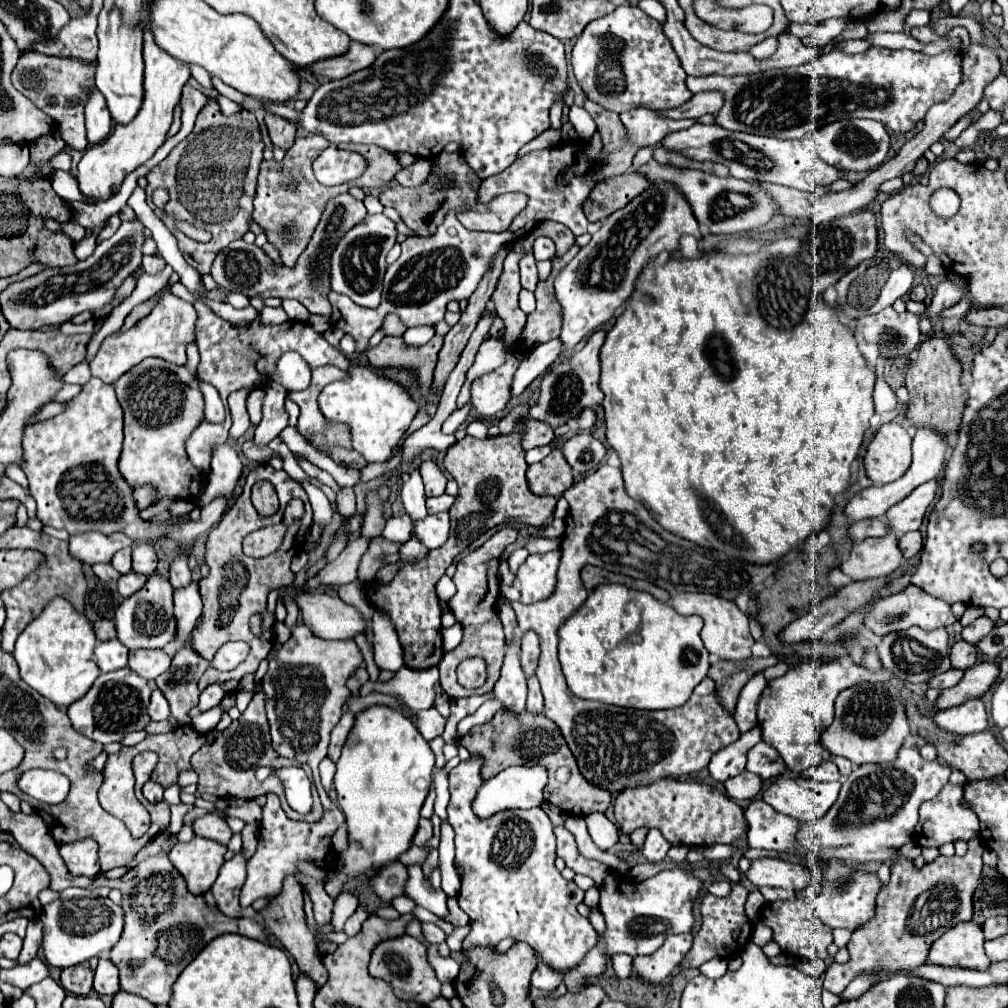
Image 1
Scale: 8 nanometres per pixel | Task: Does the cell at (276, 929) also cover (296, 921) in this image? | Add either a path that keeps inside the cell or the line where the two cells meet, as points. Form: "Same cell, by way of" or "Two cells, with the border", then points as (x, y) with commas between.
Same cell, by way of (288, 931)

